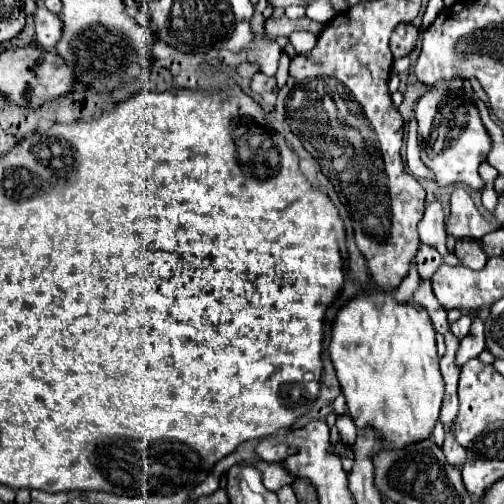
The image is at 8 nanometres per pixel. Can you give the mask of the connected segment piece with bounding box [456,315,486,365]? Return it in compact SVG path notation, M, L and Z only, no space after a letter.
M478 315L472 323L472 329L468 333L468 337L464 337L460 341L460 349L458 349L458 355L456 355L456 363L458 365L464 365L466 361L478 357L482 351L486 349L486 343L484 343L484 319Z

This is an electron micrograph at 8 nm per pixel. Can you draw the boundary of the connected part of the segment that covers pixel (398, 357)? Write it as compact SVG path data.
M380 289L348 299L346 305L338 309L332 323L330 357L338 373L342 393L346 395L348 411L358 429L372 425L390 447L404 447L430 437L440 413L444 381L438 369L436 331L424 307L418 307L414 301L398 303L394 293L384 293Z

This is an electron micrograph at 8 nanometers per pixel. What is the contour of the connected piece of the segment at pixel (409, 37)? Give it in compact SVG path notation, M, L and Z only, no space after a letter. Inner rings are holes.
M400 23L390 37L390 51L394 59L406 57L414 49L416 37L418 37L418 29L412 23Z

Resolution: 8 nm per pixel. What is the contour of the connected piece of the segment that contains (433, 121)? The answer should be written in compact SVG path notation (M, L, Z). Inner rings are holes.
M430 89L414 107L418 121L418 143L422 161L434 173L440 187L464 183L472 191L482 191L478 167L484 161L484 151L492 149L488 131L482 127L480 115L472 99L462 91Z

